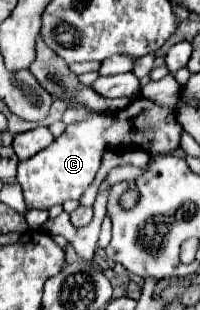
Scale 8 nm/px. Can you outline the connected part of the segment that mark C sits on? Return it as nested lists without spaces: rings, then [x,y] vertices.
[[[137,98],[131,102],[127,110],[119,114],[91,114],[87,120],[67,126],[67,130],[45,150],[35,154],[29,160],[21,160],[17,166],[17,180],[23,188],[27,208],[45,208],[49,210],[55,204],[63,204],[65,200],[79,200],[85,188],[93,182],[101,154],[111,146],[117,148],[137,148],[145,142],[151,142],[151,152],[169,154],[179,146],[179,136],[183,128],[177,122],[177,108],[167,110],[153,104],[147,98]]]

